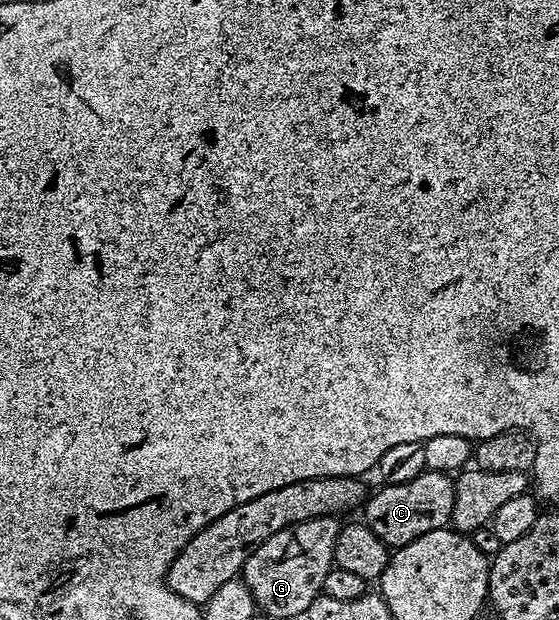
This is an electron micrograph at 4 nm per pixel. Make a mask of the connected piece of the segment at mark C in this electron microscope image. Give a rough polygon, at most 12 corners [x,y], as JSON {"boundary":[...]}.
{"boundary":[[454,478],[383,485],[364,521],[384,544],[450,526]]}

